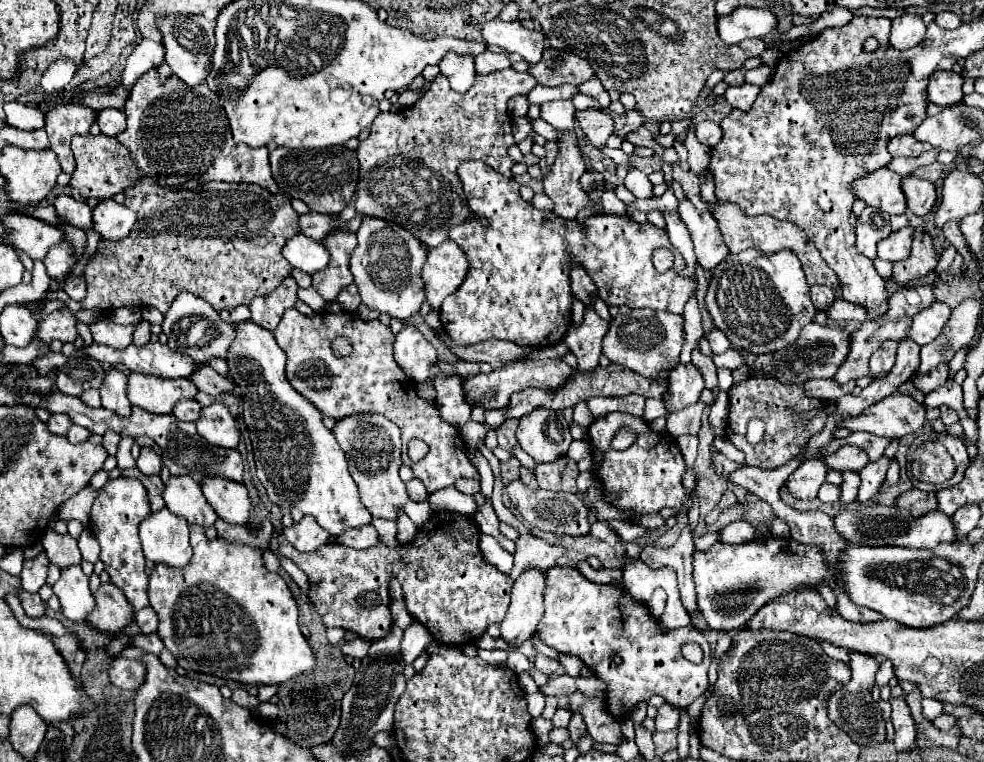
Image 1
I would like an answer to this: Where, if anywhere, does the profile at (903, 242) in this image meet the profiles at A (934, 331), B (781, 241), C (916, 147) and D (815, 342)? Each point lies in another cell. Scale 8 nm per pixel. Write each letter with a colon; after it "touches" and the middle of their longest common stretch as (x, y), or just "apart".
A: apart
B: apart
C: apart
D: apart

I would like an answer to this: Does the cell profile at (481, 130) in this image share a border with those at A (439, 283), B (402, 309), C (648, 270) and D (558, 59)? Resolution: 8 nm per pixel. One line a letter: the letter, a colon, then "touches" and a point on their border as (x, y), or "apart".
A: touches (439, 244)
B: touches (400, 226)
C: touches (464, 191)
D: touches (533, 76)

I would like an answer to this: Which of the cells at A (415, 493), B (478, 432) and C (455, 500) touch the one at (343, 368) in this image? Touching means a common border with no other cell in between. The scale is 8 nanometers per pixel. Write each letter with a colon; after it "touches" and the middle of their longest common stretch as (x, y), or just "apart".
A: touches (423, 484)
B: touches (462, 438)
C: touches (442, 489)

